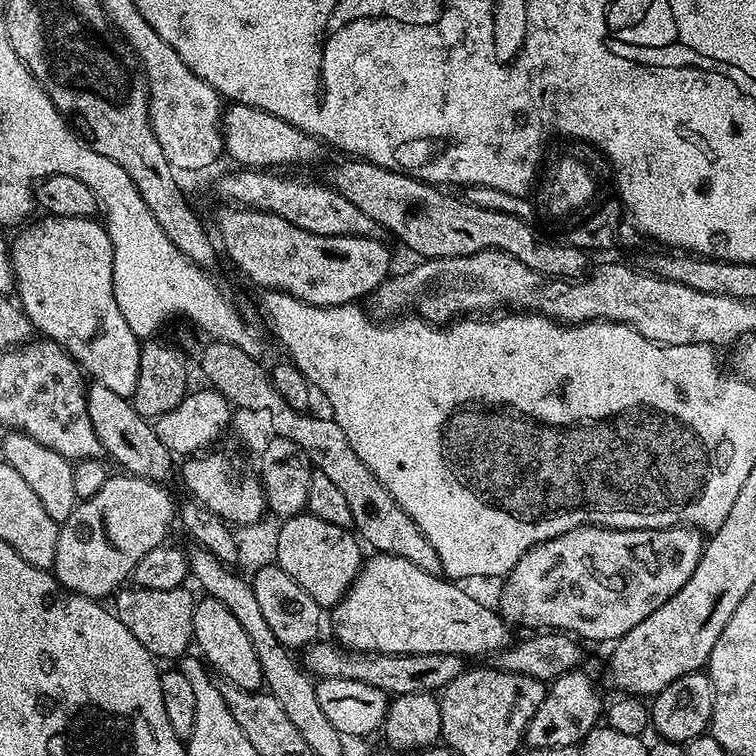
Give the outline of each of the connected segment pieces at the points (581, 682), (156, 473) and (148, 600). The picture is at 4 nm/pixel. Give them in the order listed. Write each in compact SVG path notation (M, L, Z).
M584 670L564 672L547 685L542 706L534 710L526 733L528 748L576 748L591 728L597 727L602 716L600 692L596 684L584 673Z
M92 382L87 385L88 409L90 410L90 424L94 426L94 434L102 442L105 453L113 456L121 464L125 473L140 476L143 480L167 481L172 472L174 457L162 442L158 442L155 427L142 414L138 414L131 399L122 394L114 394L110 386Z
M124 586L115 593L114 611L116 617L146 646L150 655L161 661L172 660L180 656L194 644L192 631L194 630L194 596L187 592L187 587L179 588L138 588Z

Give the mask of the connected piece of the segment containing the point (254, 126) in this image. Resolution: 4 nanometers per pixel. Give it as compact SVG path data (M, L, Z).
M229 103L222 112L224 152L248 170L276 170L279 164L312 164L320 156L321 141L290 126L282 118L254 106Z

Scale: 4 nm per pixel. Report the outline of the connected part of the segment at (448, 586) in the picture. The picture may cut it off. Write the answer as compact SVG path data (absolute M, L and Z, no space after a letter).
M372 554L372 557L365 559L360 565L360 573L354 578L354 582L348 587L348 592L345 594L335 608L331 609L332 616L332 632L331 635L343 647L353 652L389 652L390 654L454 654L471 658L471 656L484 656L495 654L509 643L508 631L509 625L506 623L503 616L495 607L487 608L480 600L475 600L470 593L464 589L459 583L453 582L451 579L445 578L443 575L435 576L426 570L422 570L418 566L414 566L414 562L406 562L406 558L398 558L397 556L385 556L383 554Z

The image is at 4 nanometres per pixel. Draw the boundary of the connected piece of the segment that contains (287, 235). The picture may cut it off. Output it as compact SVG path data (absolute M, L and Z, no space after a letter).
M228 206L225 208L228 209L220 216L220 236L224 239L224 248L228 251L229 258L232 259L254 283L261 284L261 289L289 292L295 300L301 300L302 302L313 304L319 308L333 308L339 304L363 301L372 295L372 291L374 291L382 281L389 279L390 273L393 271L393 269L391 270L392 256L388 253L386 245L379 244L379 239L377 239L376 236L319 236L318 234L310 234L306 230L302 230L298 226L286 222L286 218L282 218L273 212L263 212L257 208L245 208L243 206Z

